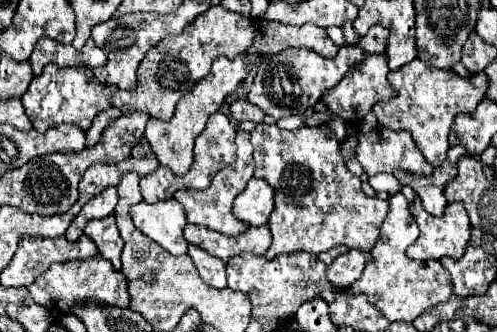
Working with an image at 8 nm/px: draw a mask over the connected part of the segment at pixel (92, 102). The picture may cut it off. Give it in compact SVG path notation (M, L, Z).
M50 63L42 71L42 75L34 77L28 91L22 95L22 105L26 109L26 115L32 121L32 127L38 133L46 133L50 127L60 123L74 123L80 129L88 129L92 125L92 119L100 113L112 107L110 95L114 93L114 85L102 85L96 81L90 67L68 67L60 69L58 65Z

